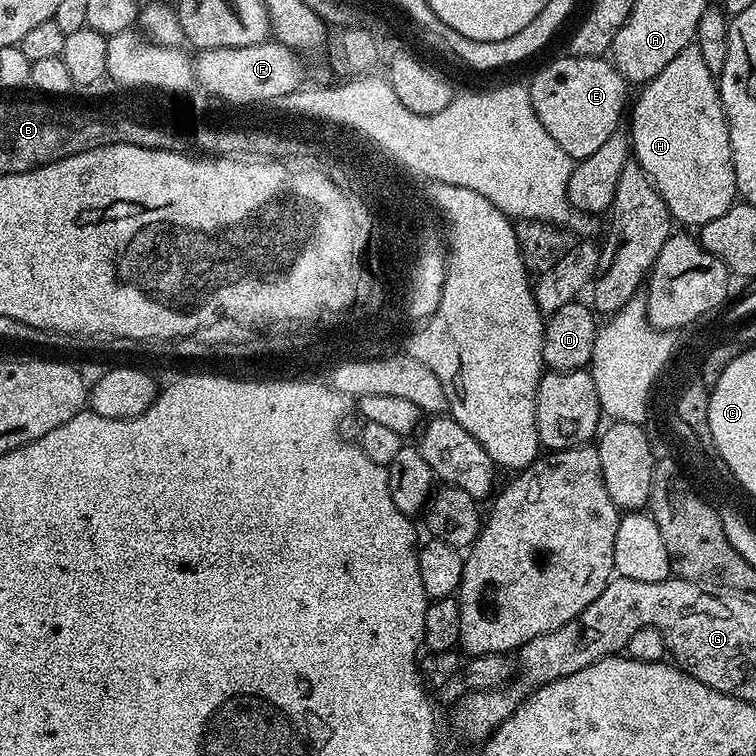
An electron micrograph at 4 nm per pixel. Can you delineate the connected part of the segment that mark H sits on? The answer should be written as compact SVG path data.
M694 42L685 46L654 79L637 92L640 93L636 101L630 104L631 155L662 194L673 221L677 225L699 226L714 222L714 218L722 218L722 214L726 214L726 210L730 210L738 200L736 175L730 150L728 119L724 113L724 103L720 101L720 86L717 77L712 76L706 67L699 46Z

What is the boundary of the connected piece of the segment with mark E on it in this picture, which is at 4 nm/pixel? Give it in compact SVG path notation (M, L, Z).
M561 55L561 60L552 60L536 77L532 84L527 85L528 93L534 106L534 114L538 114L538 122L566 150L566 154L571 156L573 161L579 162L594 154L606 138L610 138L621 127L620 115L625 115L626 100L624 104L624 87L626 81L621 76L616 65L601 57L572 57Z

